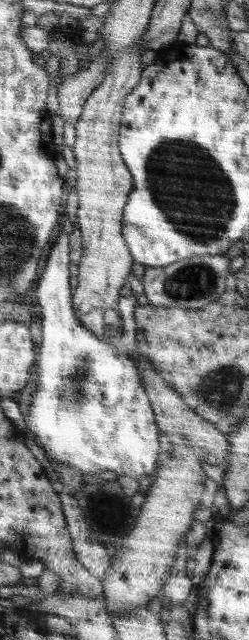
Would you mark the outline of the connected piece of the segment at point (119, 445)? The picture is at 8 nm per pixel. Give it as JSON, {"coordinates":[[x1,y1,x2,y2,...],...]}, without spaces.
{"coordinates":[[61,230,56,236,56,243,52,245,50,255,46,261,46,267,42,276,39,279,39,284,35,287,37,291,37,302,41,307,41,341,40,341,40,357,37,358,37,372,36,372,36,392,32,394,30,400,29,418,25,419,25,429,30,435,30,439,34,441,34,446,41,451,42,455,47,453,55,462,62,463,62,465,71,465,74,469,78,469,80,473,86,475,87,473,100,473,106,470,115,471,118,476,126,475,140,481,146,477,146,473,150,475,156,461,158,461,158,421,154,419,154,413,148,405,148,397,144,393,144,389,140,387,140,377,136,373,134,363,124,357,124,355,116,355,118,347,112,347,112,344,106,345,104,339,101,339,98,334,92,333,86,325,82,324,80,318,76,316,73,297,73,289,70,286,70,272,68,270,71,264,70,260,70,237,66,236,66,232]]}

